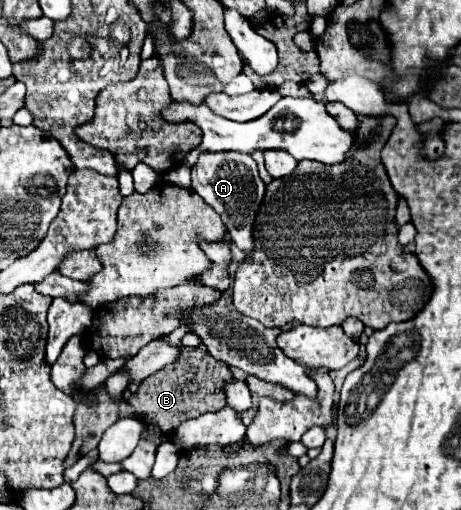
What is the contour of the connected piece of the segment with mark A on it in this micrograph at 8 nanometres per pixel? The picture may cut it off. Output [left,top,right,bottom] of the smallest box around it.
[192,153,266,255]

